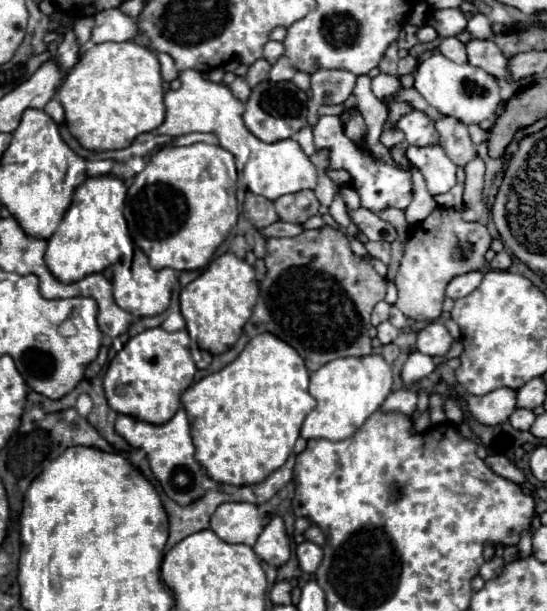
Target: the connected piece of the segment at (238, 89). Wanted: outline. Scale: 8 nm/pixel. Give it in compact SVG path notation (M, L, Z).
M236 77L234 83L230 85L230 89L232 89L232 93L234 93L240 101L246 101L248 95L250 95L250 87L248 87L248 83L246 83L244 77Z

